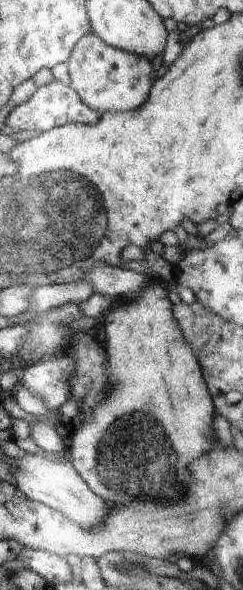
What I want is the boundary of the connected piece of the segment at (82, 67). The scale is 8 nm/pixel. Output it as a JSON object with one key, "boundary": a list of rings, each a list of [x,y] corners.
{"boundary":[[[94,32],[80,38],[67,64],[72,80],[71,87],[78,93],[84,104],[101,114],[106,111],[136,110],[148,100],[152,84],[157,80],[154,76],[154,66],[145,56],[108,46]]]}

